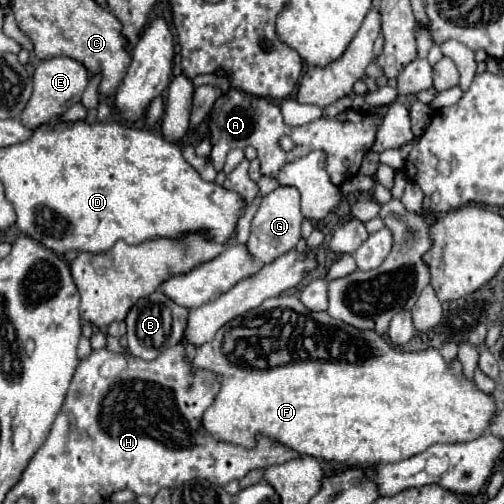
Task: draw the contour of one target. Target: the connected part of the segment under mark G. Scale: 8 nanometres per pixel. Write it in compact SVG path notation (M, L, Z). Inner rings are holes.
M279 186L271 194L267 194L251 222L251 236L247 242L249 252L261 262L273 262L277 256L295 248L301 238L301 206L299 206L299 190L293 186Z

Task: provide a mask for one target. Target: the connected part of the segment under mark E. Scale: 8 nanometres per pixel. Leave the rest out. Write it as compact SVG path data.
M65 56L43 60L33 72L33 94L31 94L25 110L21 112L21 124L25 128L33 130L33 128L39 128L39 126L55 120L69 106L73 106L81 100L81 94L83 94L87 82L89 82L89 72L77 60L65 58Z

